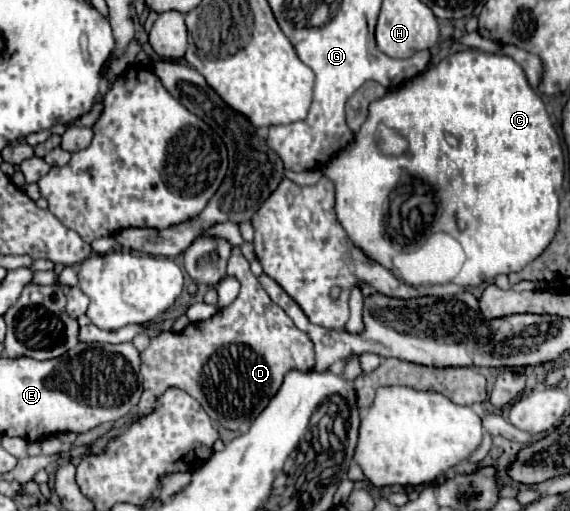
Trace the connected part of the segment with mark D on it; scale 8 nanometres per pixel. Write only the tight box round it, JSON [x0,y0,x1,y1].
[137,246,315,430]

